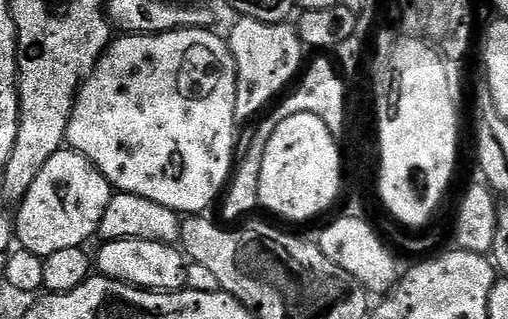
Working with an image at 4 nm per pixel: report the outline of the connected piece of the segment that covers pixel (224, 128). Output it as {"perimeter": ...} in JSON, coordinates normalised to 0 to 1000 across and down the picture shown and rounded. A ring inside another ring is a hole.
{"perimeter":[[[415,91],[344,94],[325,107],[244,107],[242,113],[222,116],[181,229],[157,266],[157,285],[150,292],[150,323],[142,342],[138,389],[134,392],[132,455],[177,498],[197,530],[205,561],[234,605],[270,608],[287,627],[303,627],[303,639],[319,639],[356,677],[400,674],[407,661],[402,655],[425,618],[425,630],[435,618],[437,599],[453,567],[453,549],[461,533],[461,498],[467,492],[465,404],[469,404],[469,386],[461,351],[465,204],[447,129],[435,110],[431,119],[429,110],[417,103],[425,100]]]}

